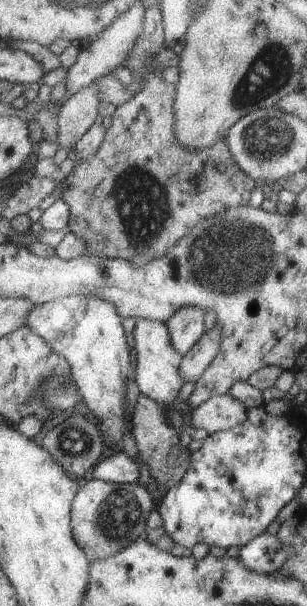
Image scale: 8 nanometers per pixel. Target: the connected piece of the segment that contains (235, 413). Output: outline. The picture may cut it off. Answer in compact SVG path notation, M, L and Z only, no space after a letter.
M216 395L194 408L190 419L193 428L209 433L235 428L248 421L247 408L233 396Z

